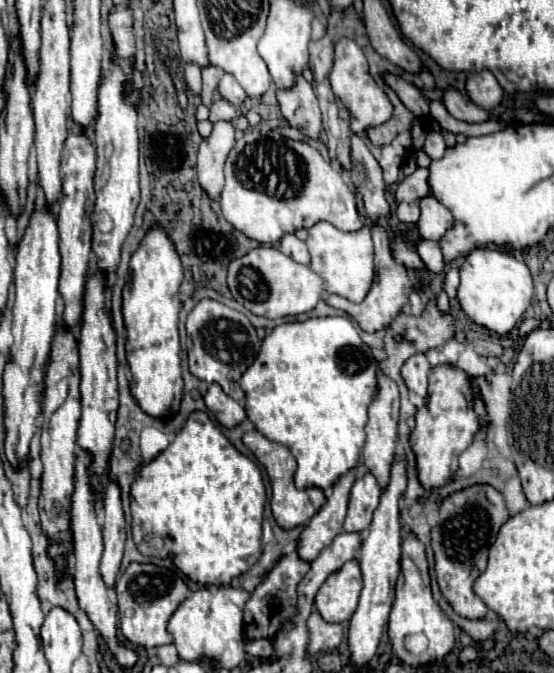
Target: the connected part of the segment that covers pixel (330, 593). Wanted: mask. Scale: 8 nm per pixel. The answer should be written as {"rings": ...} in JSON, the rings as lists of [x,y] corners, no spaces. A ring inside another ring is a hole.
{"rings":[[[356,560],[332,572],[316,594],[316,608],[326,622],[348,622],[358,606],[362,574]]]}

